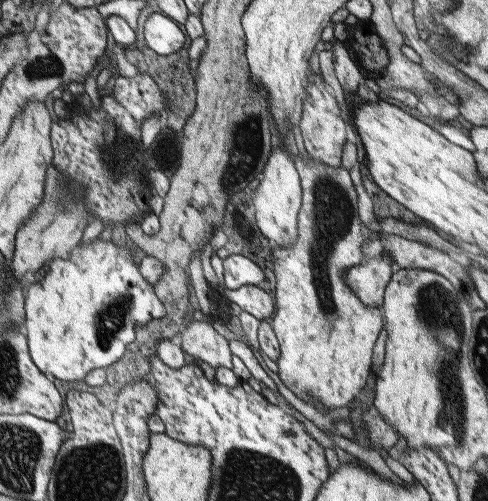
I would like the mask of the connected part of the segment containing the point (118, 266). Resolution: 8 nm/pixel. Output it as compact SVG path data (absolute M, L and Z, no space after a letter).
M99 236L90 244L81 243L73 251L71 259L51 261L49 268L49 273L42 281L33 284L30 296L26 298L27 333L32 356L41 371L61 380L85 381L93 370L117 365L128 354L130 344L138 339L140 327L150 327L156 319L167 316L163 300L155 294L155 284L151 284L139 270L129 246L121 248Z

